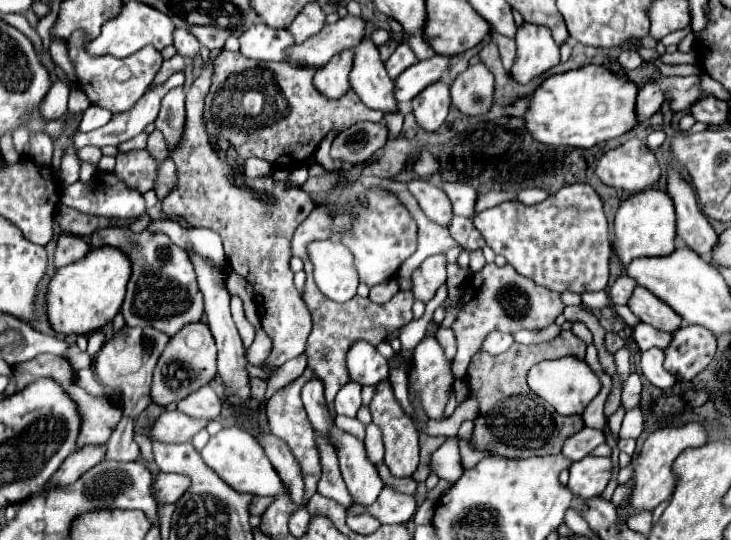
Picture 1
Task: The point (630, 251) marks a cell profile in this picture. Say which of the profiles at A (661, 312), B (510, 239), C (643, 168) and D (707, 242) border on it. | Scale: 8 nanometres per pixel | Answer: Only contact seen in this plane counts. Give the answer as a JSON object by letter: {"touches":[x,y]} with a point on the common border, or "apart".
{"A":"apart","B":{"touches":[611,238]},"C":{"touches":[638,191]},"D":{"touches":[675,212]}}

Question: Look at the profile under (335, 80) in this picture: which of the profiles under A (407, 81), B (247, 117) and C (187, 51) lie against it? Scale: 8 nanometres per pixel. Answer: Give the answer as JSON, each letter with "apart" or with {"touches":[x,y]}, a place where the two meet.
{"A":"apart","B":{"touches":[322,93]},"C":"apart"}

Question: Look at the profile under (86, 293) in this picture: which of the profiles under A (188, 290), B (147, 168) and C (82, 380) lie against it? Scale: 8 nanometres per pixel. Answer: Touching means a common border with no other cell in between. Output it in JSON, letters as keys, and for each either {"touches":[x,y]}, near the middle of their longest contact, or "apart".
{"A":{"touches":[131,267]},"B":"apart","C":"apart"}

